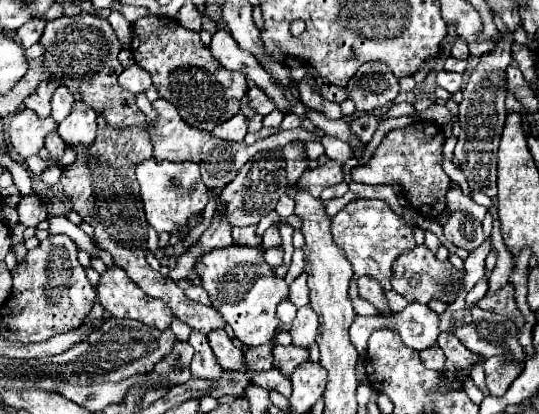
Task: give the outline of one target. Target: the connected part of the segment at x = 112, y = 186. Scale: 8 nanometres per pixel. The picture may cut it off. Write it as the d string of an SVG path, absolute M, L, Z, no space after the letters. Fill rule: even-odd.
M97 117L97 135L93 145L75 147L75 163L63 167L61 185L65 197L73 203L73 211L83 217L95 229L95 239L101 249L113 255L117 267L125 269L129 279L143 289L149 297L165 301L173 315L185 321L191 329L201 333L211 333L215 329L225 329L227 321L213 309L195 301L189 301L185 293L165 275L153 271L145 261L147 251L147 219L143 211L143 201L139 195L139 183L135 179L135 167L141 161L153 157L153 145L143 127L113 127L105 117Z

